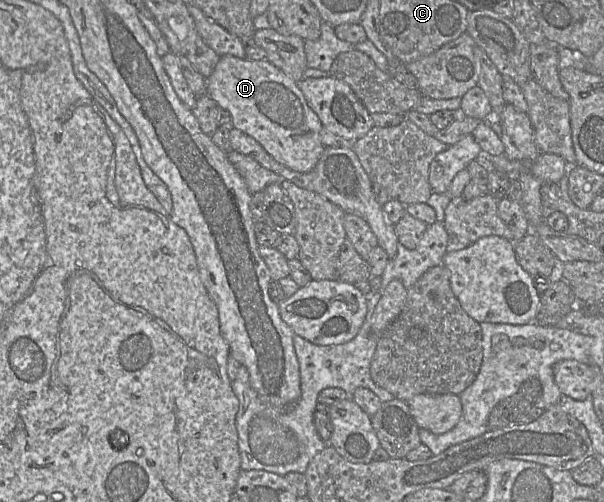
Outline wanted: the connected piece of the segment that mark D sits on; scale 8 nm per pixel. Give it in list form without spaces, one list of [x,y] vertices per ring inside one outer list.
[[[232,55],[220,56],[212,73],[206,78],[205,94],[213,99],[219,108],[230,113],[231,127],[254,138],[278,163],[300,173],[311,171],[317,164],[325,149],[320,138],[323,125],[308,106],[297,83],[268,60],[251,61]]]

